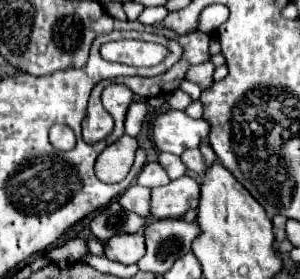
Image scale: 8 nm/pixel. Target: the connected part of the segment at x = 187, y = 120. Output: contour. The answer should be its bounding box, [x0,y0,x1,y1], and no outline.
[154,110,210,156]

